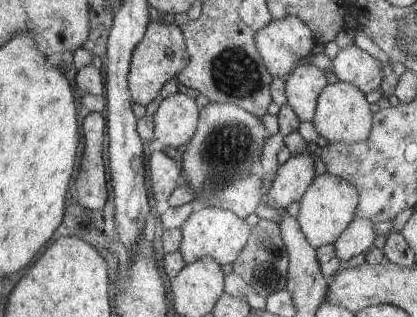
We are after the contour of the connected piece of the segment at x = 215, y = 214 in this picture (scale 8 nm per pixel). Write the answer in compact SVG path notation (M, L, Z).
M202 206L192 212L181 226L181 243L179 253L184 259L184 264L189 265L200 258L215 258L219 263L232 264L241 256L242 250L248 244L252 235L250 234L250 225L244 220L240 220L234 212L214 207Z

